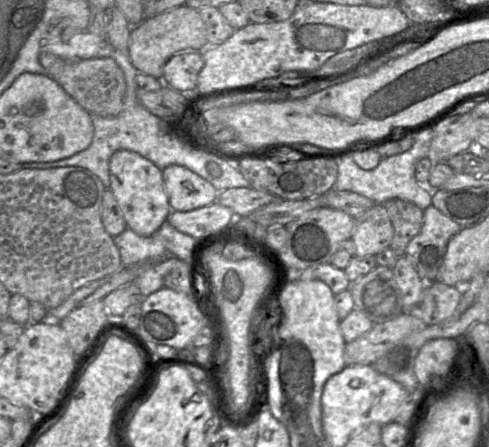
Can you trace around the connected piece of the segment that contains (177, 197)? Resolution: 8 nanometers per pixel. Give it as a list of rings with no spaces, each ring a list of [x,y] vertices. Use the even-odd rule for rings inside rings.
[[[167,166],[162,170],[162,178],[172,211],[187,212],[217,200],[214,186],[184,166]]]

